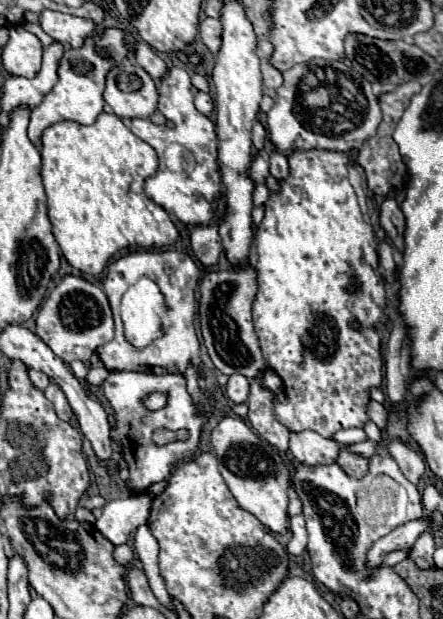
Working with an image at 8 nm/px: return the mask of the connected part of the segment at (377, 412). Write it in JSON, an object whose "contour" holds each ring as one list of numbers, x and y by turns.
{"contour":[[371,400,368,404,368,415,380,430,384,430,387,426,389,411,385,406,377,401]]}

